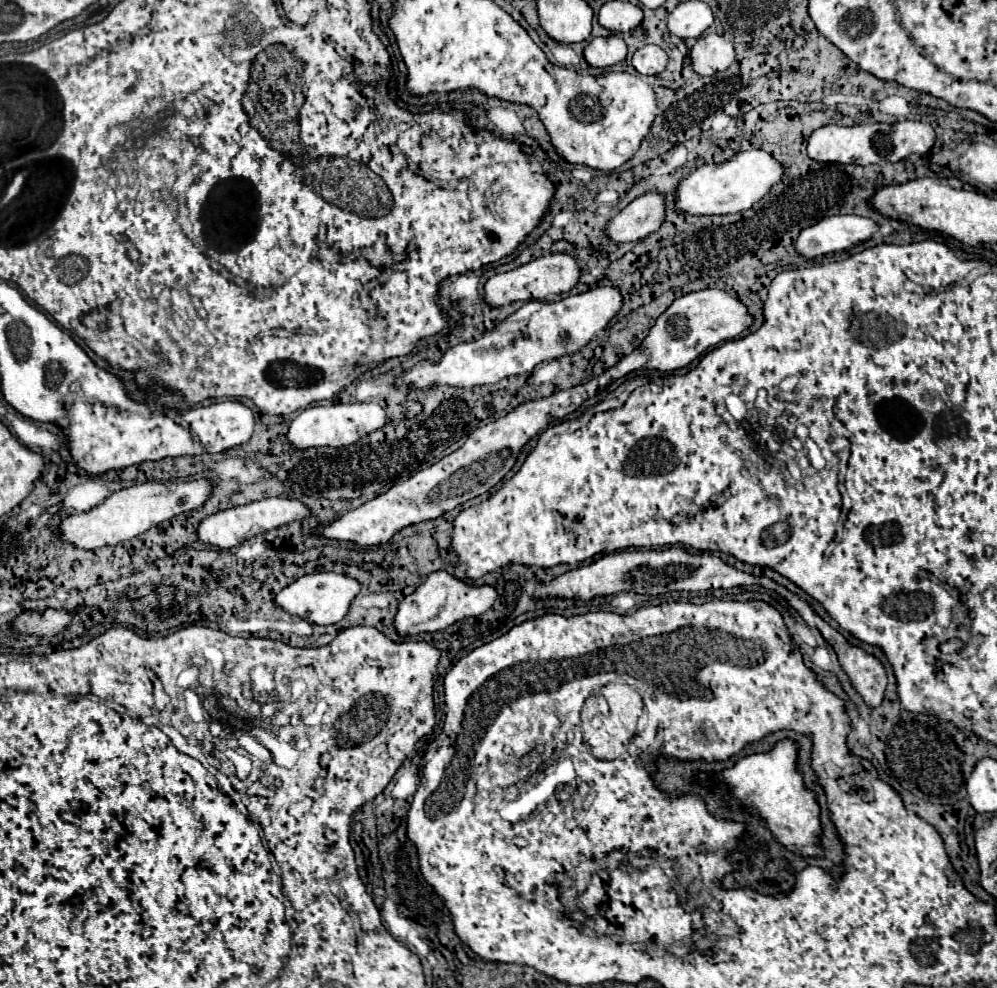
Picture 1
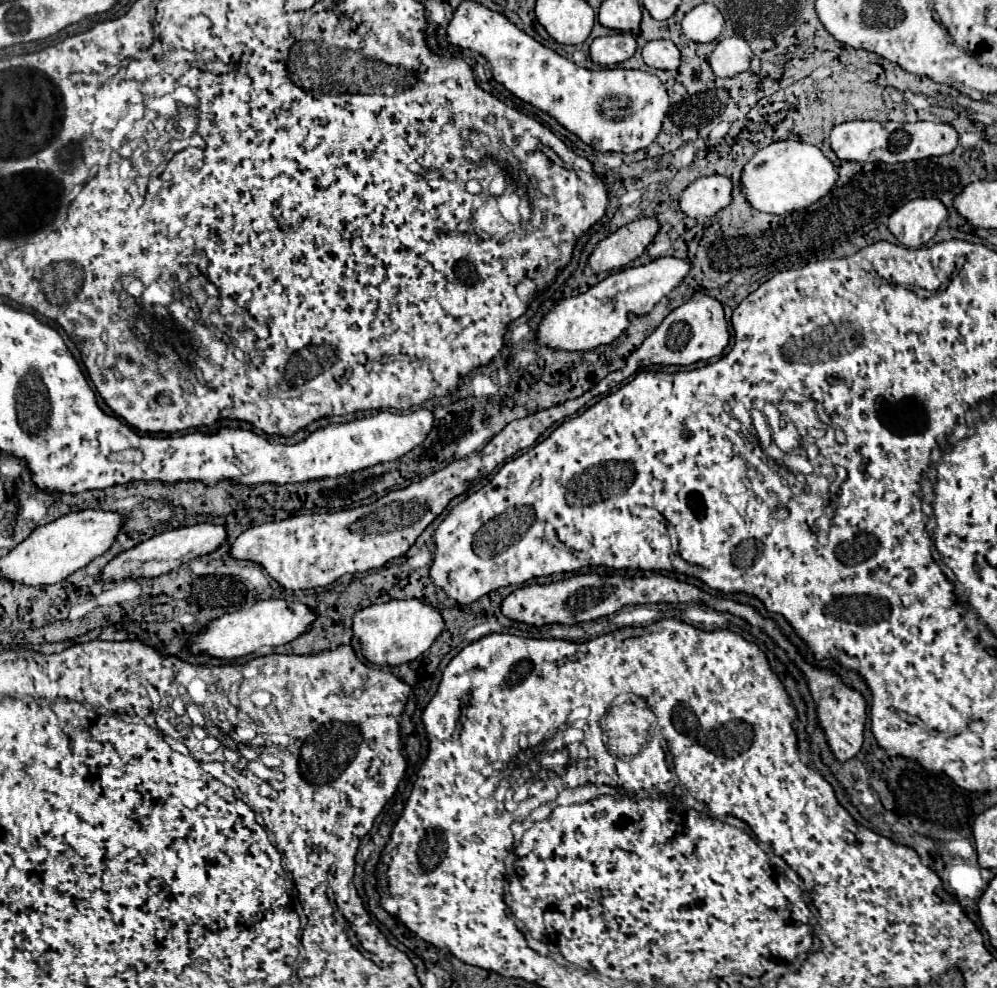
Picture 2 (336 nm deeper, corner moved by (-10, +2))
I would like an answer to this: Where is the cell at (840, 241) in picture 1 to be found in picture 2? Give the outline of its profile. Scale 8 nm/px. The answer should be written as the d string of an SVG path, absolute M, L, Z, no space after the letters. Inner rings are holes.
M911 200L889 216L887 228L903 246L919 248L935 236L945 218L947 208L939 200Z

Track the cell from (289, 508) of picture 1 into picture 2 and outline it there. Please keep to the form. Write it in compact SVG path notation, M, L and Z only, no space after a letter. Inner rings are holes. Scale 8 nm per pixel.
M201 522L201 524L193 524L193 526L181 526L181 528L173 528L173 530L165 530L141 544L137 544L135 548L119 554L117 558L113 558L105 570L103 570L103 578L105 580L121 580L121 578L155 578L161 576L193 558L199 556L207 556L211 552L215 552L221 544L227 542L227 526L225 524L209 524L209 522Z

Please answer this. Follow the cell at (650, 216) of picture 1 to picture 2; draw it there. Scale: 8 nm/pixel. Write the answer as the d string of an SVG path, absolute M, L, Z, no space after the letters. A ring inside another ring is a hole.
M703 176L681 192L679 210L689 218L709 218L727 202L731 202L731 180L725 176Z

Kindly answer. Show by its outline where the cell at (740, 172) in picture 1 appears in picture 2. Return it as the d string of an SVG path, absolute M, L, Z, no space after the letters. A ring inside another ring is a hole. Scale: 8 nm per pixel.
M795 140L773 142L757 150L741 172L741 188L745 200L751 204L751 208L769 214L787 214L803 208L803 204L817 202L827 194L827 190L831 190L835 182L837 172L823 156L823 152L811 144Z

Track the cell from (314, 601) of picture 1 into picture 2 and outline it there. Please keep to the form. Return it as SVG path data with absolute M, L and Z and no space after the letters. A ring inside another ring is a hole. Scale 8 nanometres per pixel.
M269 598L259 600L251 608L237 610L233 614L225 614L217 620L213 620L201 634L191 636L191 652L207 652L215 658L239 658L253 654L261 646L281 646L287 642L293 642L301 634L309 632L313 622L317 620L317 612L309 608L303 602L287 602L281 598Z

